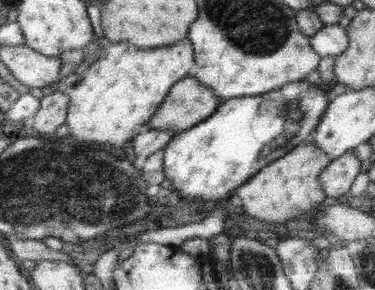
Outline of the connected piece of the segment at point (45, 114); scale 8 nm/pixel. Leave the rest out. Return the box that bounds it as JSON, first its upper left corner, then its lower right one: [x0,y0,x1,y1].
[29,91,69,136]

